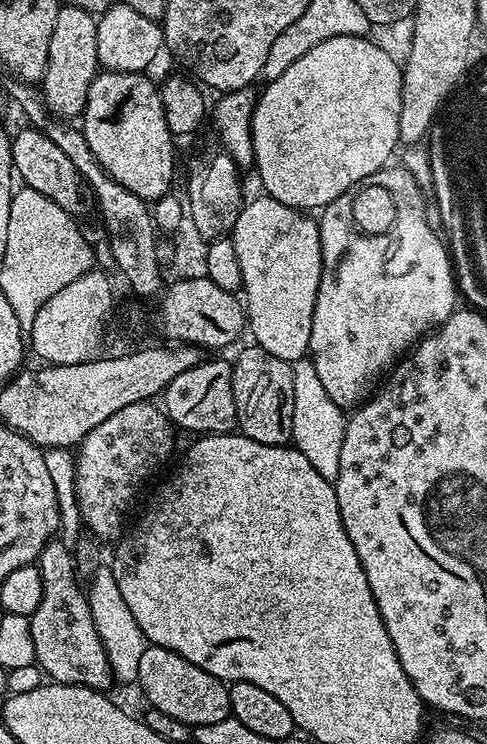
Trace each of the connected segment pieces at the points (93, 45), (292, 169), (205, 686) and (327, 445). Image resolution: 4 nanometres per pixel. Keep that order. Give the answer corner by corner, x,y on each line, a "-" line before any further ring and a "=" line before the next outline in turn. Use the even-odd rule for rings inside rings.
70,2
61,6
58,10
58,18
54,18
54,34
50,34
48,65
42,81
42,95
53,117
79,117
84,111
90,86
100,68
96,22
97,17
93,13
=
343,36
342,38
326,38
326,42
318,42
314,50
302,54
298,62
292,63
279,78
267,81
263,86
264,93
259,93
256,101
256,109
252,112
252,149
256,155
254,161
255,171
260,171
260,180
264,183
263,191
272,196
278,202
282,202
291,208
301,210
323,210
327,204
334,202
346,190
364,180
370,174
374,174
380,168
393,159
394,153
400,144
400,131
398,130
398,114
402,110
402,78
404,73
401,65
385,51
380,50
368,36
=
149,646
146,654
142,654
136,680
151,707
162,710
162,714
170,714
170,718
178,718
178,722
192,728
222,722
230,715
229,685
214,678
214,674
206,674
206,670
194,666
194,662
186,662
186,658
174,650
=
311,359
291,361
294,374
294,426
291,443
302,454
322,478
336,481
338,478
338,458
342,458
342,438
346,423
346,412
337,406
334,398
326,394
326,386
318,379
318,370
314,370

